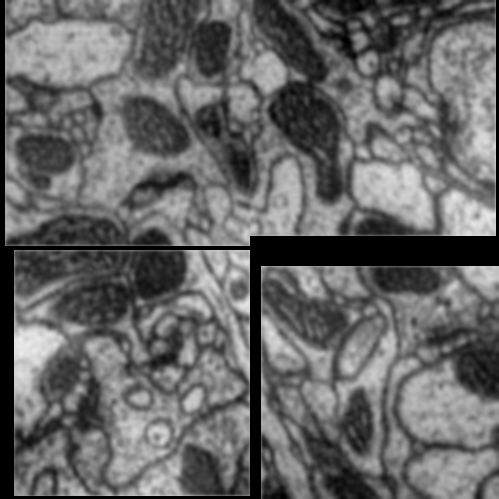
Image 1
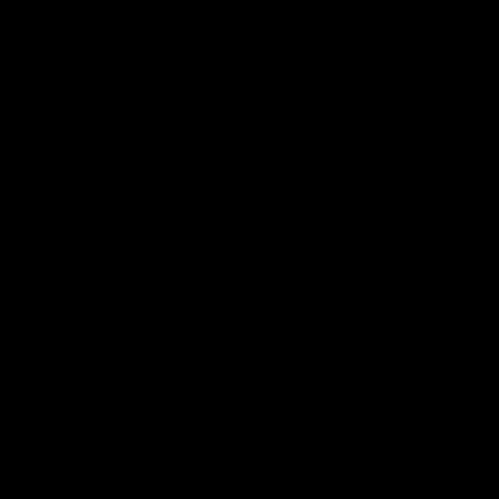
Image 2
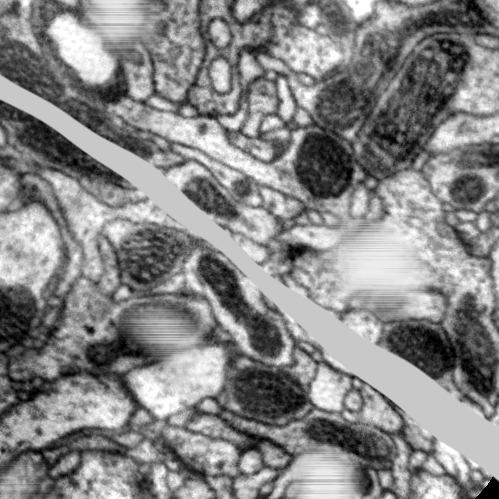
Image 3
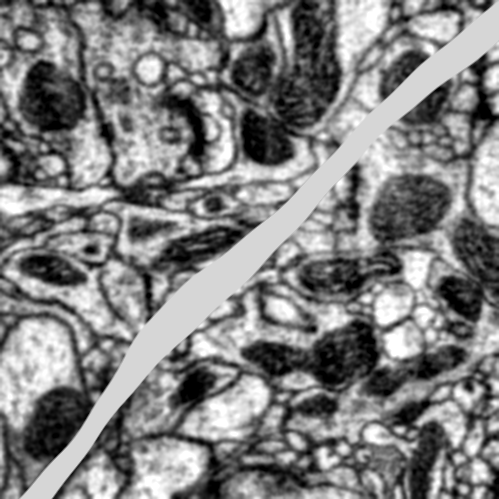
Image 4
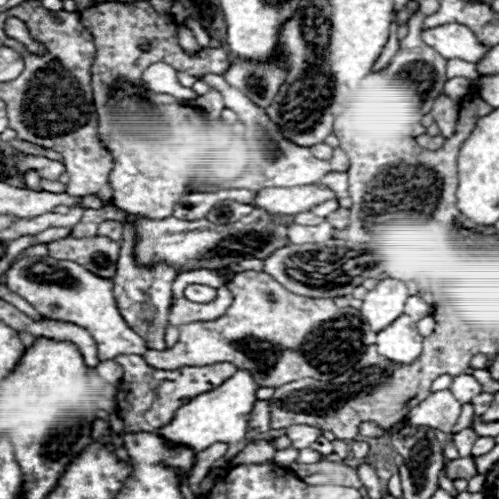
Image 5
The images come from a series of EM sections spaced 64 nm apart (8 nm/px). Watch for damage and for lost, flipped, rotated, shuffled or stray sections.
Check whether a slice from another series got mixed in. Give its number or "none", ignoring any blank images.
none

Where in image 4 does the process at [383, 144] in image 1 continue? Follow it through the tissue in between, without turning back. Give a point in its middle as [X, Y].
[272, 423]

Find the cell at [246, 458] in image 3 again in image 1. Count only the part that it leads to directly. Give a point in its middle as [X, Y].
[368, 61]

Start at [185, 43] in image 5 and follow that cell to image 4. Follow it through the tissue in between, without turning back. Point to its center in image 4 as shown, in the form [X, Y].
[177, 21]

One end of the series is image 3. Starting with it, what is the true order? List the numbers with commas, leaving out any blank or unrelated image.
3, 1, 4, 5

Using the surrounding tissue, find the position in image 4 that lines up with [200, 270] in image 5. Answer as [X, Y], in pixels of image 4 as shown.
[188, 259]

